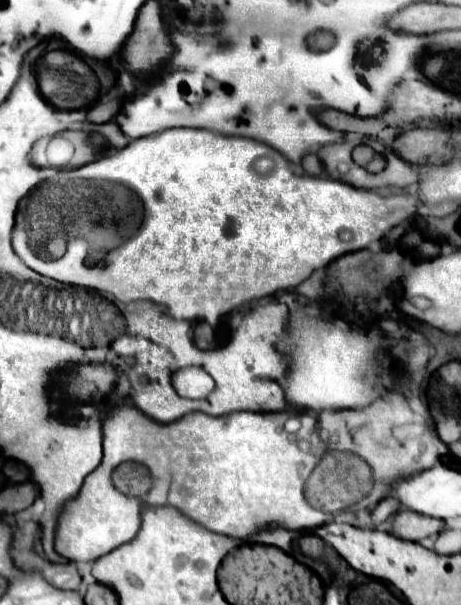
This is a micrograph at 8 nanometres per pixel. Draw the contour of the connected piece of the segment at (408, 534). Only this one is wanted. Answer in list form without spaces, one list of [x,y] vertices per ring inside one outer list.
[[[399,510],[393,516],[393,530],[391,534],[403,540],[411,540],[411,542],[419,542],[427,536],[433,536],[441,530],[441,524],[435,518],[427,518],[421,516],[413,510]]]

